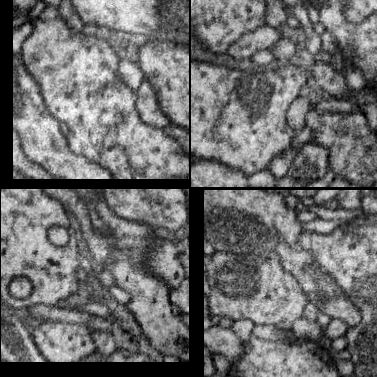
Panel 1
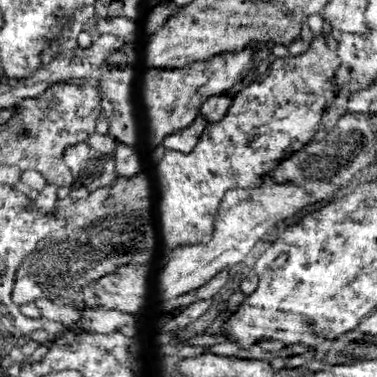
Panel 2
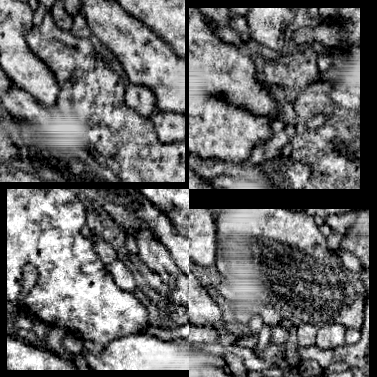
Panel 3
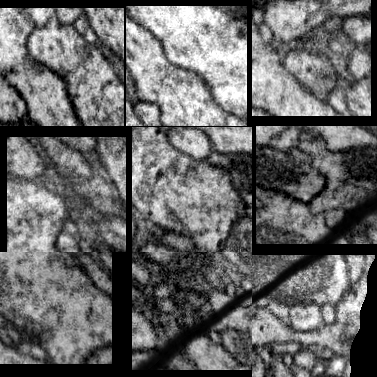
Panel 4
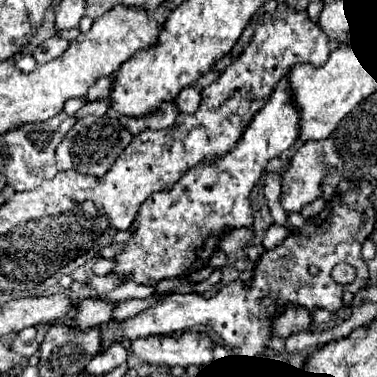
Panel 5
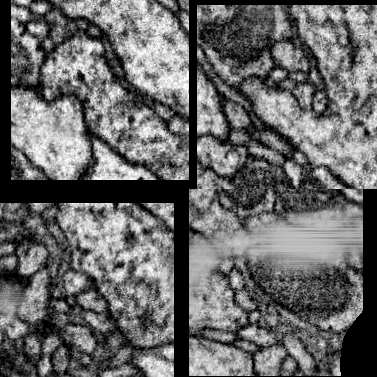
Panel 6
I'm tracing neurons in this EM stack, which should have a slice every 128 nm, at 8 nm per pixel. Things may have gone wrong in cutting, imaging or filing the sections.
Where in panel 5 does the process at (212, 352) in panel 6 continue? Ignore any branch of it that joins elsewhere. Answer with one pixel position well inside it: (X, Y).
(242, 315)

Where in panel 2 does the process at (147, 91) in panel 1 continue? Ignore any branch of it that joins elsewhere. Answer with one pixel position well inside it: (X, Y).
(185, 141)

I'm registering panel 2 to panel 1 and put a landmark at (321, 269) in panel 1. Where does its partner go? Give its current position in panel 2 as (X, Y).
(53, 255)

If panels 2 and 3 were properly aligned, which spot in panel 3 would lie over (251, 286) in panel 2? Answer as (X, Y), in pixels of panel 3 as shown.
(107, 268)

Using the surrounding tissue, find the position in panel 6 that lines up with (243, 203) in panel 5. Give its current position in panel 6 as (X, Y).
(87, 253)

